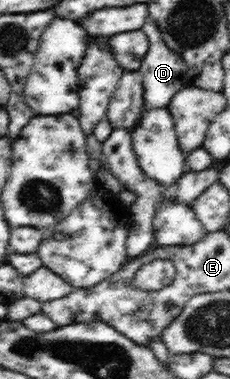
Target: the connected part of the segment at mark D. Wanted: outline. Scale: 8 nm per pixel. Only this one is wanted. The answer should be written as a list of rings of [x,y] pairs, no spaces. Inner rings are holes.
[[[147,21],[145,26],[141,29],[146,35],[149,48],[142,58],[142,64],[139,67],[140,74],[143,76],[144,85],[144,110],[142,115],[148,110],[154,110],[154,108],[167,108],[167,103],[170,102],[170,98],[182,90],[184,85],[190,83],[188,74],[188,65],[186,61],[182,60],[182,57],[168,48],[168,45],[164,42],[163,34],[155,22]]]

